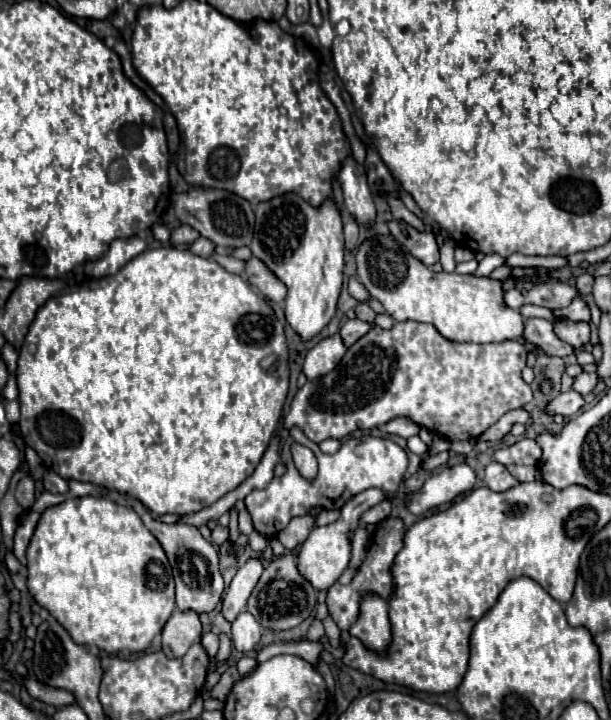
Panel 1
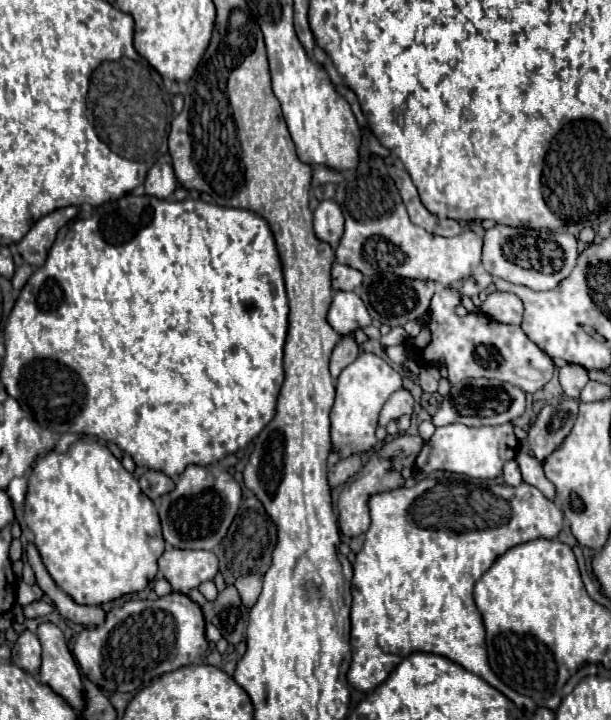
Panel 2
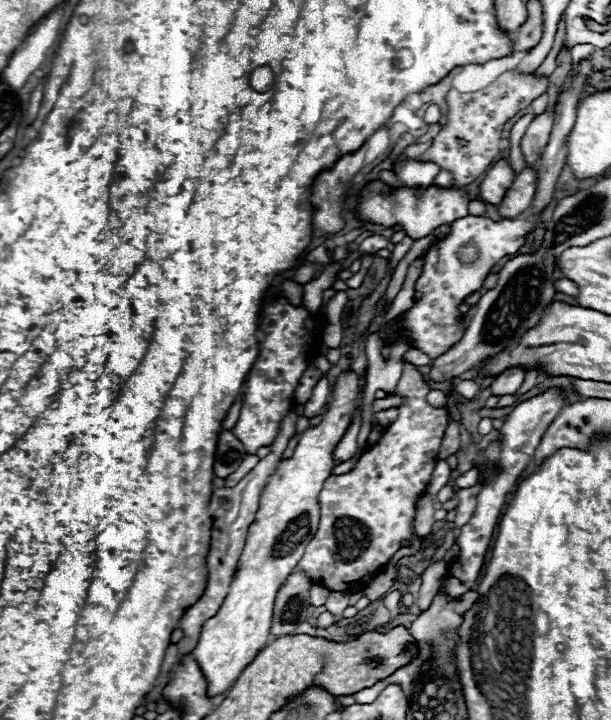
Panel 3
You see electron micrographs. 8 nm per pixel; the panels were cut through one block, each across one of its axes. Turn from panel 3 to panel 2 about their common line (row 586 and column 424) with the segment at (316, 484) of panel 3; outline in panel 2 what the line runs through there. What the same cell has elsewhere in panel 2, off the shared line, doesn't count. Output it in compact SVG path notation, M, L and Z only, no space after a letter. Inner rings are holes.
M364 166L346 172L344 180L336 188L336 198L346 218L344 234L336 246L336 262L352 266L366 276L376 274L380 268L396 276L434 280L450 286L468 278L480 264L482 236L472 230L464 230L458 236L444 238L412 224L394 180L386 172Z

